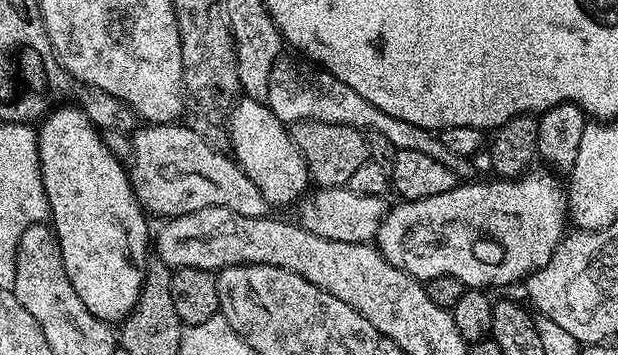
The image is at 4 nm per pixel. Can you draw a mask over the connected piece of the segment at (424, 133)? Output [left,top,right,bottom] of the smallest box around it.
[267,58,473,180]

